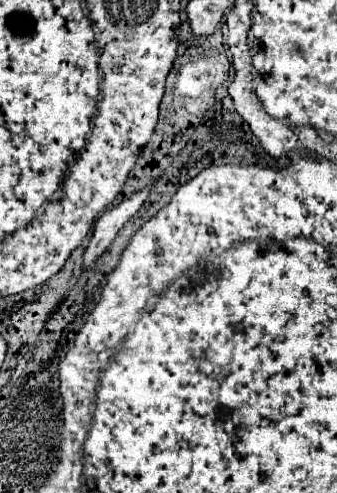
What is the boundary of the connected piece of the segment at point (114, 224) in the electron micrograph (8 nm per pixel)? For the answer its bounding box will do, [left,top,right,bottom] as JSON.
[83,189,149,269]

